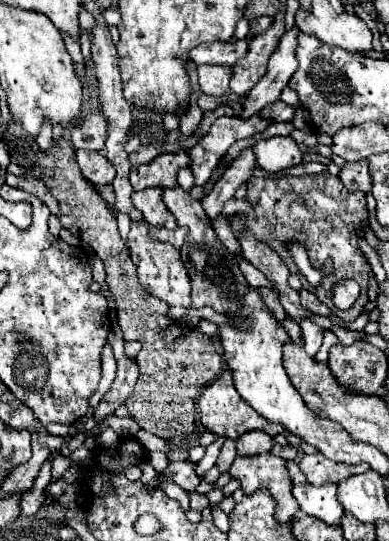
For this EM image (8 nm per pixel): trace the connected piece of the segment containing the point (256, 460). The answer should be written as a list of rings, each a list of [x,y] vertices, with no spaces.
[[[271,453],[235,457],[229,475],[241,483],[241,491],[245,495],[251,495],[259,489],[267,489],[277,503],[275,519],[281,525],[285,525],[297,515],[299,507],[291,495],[291,479],[285,467],[285,459],[275,457]]]

